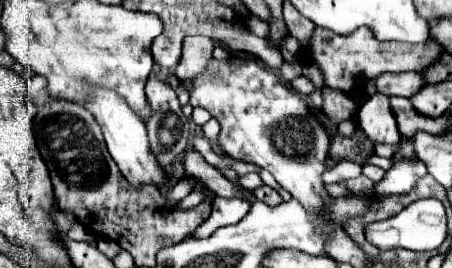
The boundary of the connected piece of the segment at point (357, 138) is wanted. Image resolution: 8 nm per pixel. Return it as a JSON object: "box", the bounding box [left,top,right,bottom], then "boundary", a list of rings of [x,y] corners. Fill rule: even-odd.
{"box":[330,129,374,165],"boundary":[[[356,129],[356,133],[354,133],[354,137],[342,137],[342,135],[338,135],[338,133],[336,133],[336,135],[334,135],[334,139],[332,139],[332,145],[330,145],[330,157],[332,157],[334,161],[342,161],[342,159],[350,159],[350,157],[354,157],[354,163],[358,163],[358,165],[364,165],[364,163],[366,163],[366,159],[368,159],[368,157],[372,157],[373,153],[374,145],[372,145],[372,143],[368,143],[368,141],[364,141],[364,133],[360,133],[358,129]],[[358,143],[362,143],[362,149],[360,149],[360,151],[371,151],[370,155],[365,155],[365,152],[362,152],[362,154],[360,155],[360,153],[358,153],[358,149],[356,149],[356,145],[358,145]]]}

